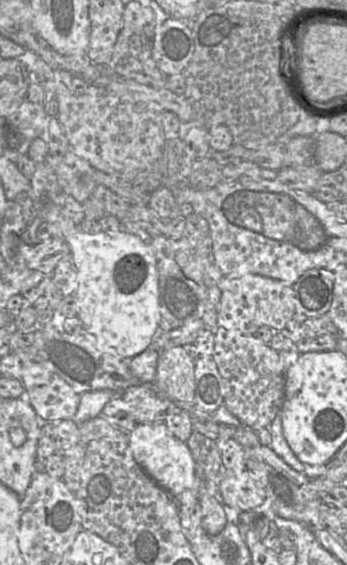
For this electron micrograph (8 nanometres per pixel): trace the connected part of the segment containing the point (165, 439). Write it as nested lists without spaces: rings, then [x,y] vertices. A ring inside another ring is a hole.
[[[164,422],[138,423],[127,435],[136,462],[172,496],[176,497],[184,490],[194,487],[196,461],[191,455],[186,442],[174,437]]]

